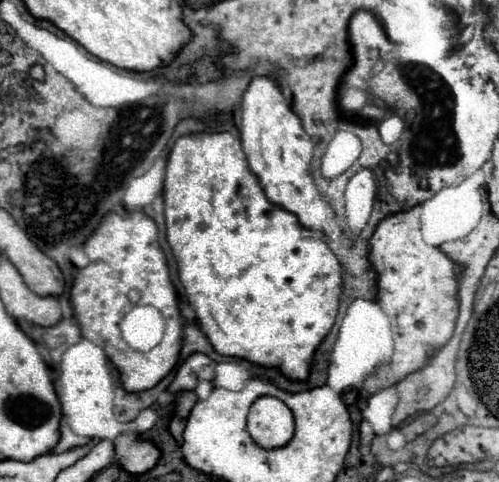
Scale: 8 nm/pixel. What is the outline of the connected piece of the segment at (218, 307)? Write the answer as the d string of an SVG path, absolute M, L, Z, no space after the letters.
M222 131L222 133L192 133L192 135L182 135L176 139L176 143L170 151L170 157L168 157L168 165L166 165L164 215L166 215L166 237L168 237L168 243L178 259L180 281L186 289L188 303L196 311L196 321L198 321L200 329L206 333L206 337L210 339L216 353L228 355L228 357L248 359L248 361L264 365L264 367L280 367L280 371L290 379L298 379L298 381L306 379L308 371L310 371L312 355L314 355L316 347L322 343L322 339L328 335L328 331L332 329L336 313L338 313L342 265L338 263L336 255L330 251L330 247L322 239L302 237L302 225L294 213L268 201L262 187L258 185L258 179L248 169L248 161L246 161L246 155L242 151L242 143L236 135Z

